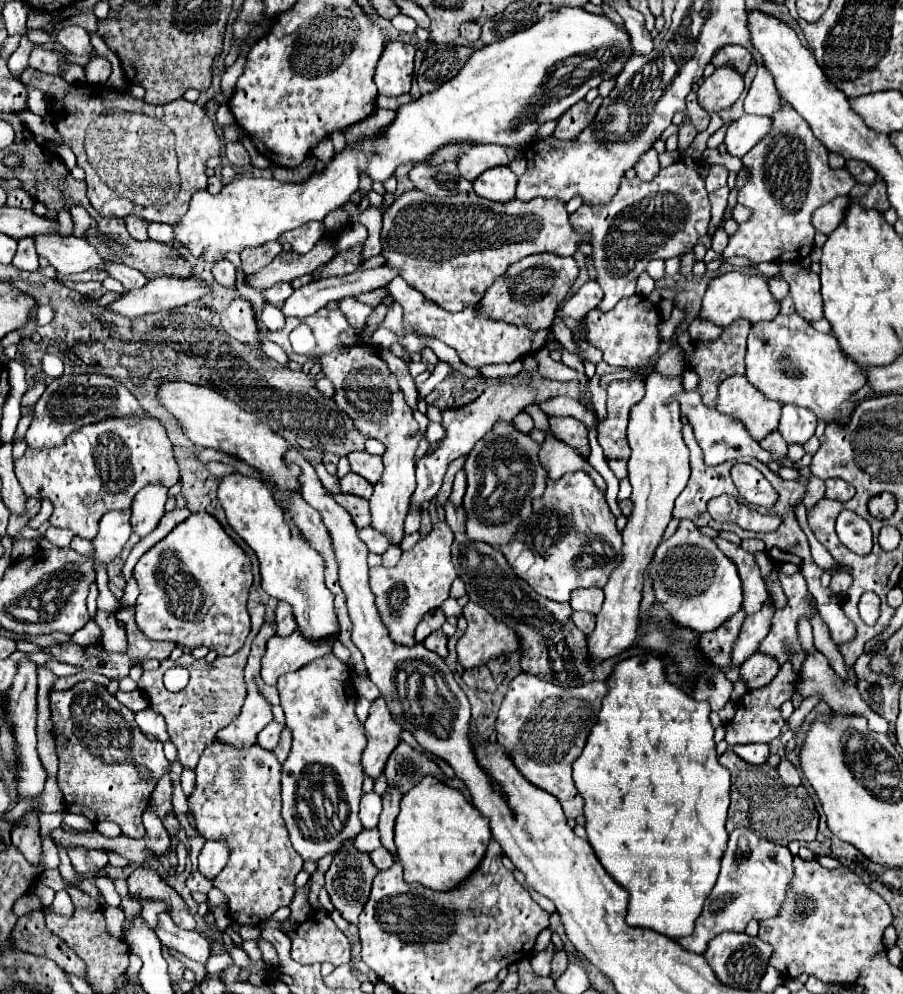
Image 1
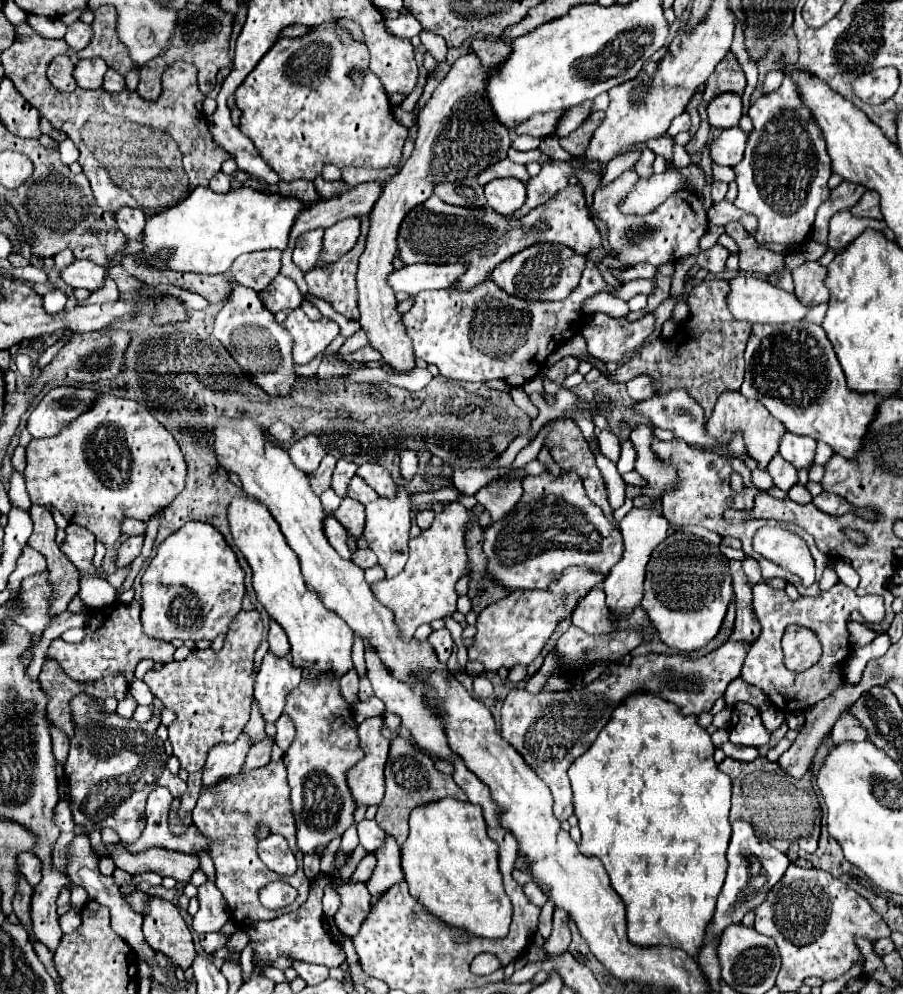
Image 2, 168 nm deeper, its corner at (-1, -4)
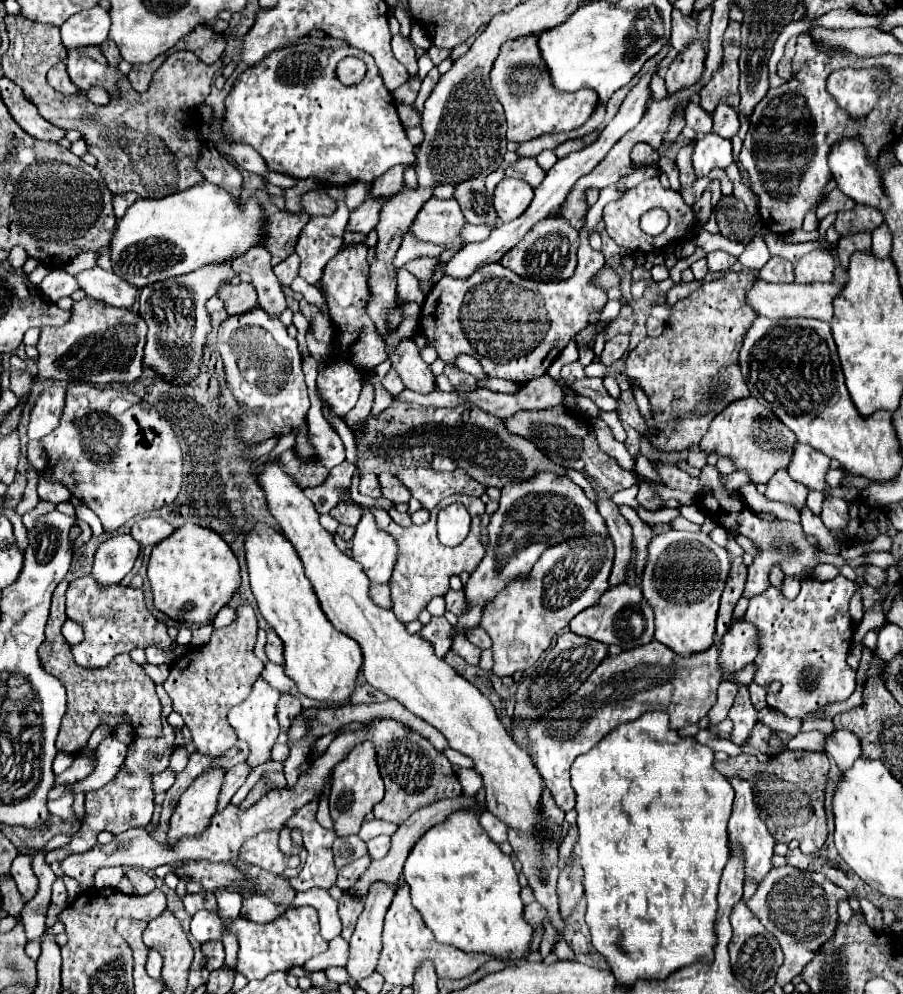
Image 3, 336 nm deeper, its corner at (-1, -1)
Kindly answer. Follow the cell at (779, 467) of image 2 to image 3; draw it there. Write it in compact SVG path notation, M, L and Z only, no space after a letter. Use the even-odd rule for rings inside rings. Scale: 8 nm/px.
M776 470L774 478L770 478L768 482L766 496L770 500L788 502L800 510L806 504L806 492L808 492L806 486L802 486L800 482L794 482L786 470Z

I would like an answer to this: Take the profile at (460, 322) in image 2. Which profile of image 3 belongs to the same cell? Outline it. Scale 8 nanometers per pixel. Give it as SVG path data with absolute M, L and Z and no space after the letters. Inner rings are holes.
M608 186L608 188L600 190L598 202L594 206L590 206L590 210L586 214L586 226L580 230L576 272L566 282L532 282L532 280L520 278L518 274L514 274L512 270L504 268L498 262L478 268L476 274L466 280L456 280L450 276L440 278L440 282L436 282L432 286L432 290L428 292L424 306L422 306L422 314L420 314L420 318L422 318L420 332L426 336L426 340L428 340L426 344L438 352L438 358L446 366L452 366L452 368L456 366L456 358L460 354L476 356L482 362L486 374L492 378L502 378L502 380L510 380L516 384L524 384L532 378L546 374L550 364L566 348L570 338L588 324L590 314L604 310L604 306L608 302L606 290L598 290L598 286L594 286L594 282L590 282L590 278L594 278L594 274L598 274L604 268L604 256L602 256L602 252L596 252L590 248L588 236L590 236L590 232L598 230L598 224L602 220L602 208L608 202L620 200L622 196L626 196L626 190L618 190L618 186ZM468 292L470 292L470 310L466 310L466 324L464 324L462 312L464 312L464 300L466 300Z

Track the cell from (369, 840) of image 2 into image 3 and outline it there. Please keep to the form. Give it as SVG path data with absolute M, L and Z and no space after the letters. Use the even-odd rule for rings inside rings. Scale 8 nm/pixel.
M376 836L376 838L368 840L366 846L368 846L368 854L372 856L372 860L380 860L386 856L386 852L390 848L390 836Z

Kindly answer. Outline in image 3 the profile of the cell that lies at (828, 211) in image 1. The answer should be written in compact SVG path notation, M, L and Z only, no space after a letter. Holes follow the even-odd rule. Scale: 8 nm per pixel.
M848 234L848 236L842 236L838 246L836 246L836 252L840 256L840 262L844 268L848 268L848 260L852 256L854 250L870 250L870 234Z

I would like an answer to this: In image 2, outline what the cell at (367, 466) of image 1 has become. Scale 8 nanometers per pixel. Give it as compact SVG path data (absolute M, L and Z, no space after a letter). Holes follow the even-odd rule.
M364 463L358 467L358 475L372 487L380 497L392 499L396 495L396 483L392 475L378 463Z

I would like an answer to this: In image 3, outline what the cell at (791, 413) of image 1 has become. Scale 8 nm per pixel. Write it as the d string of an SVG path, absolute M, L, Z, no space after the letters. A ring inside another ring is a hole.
M796 442L788 466L788 474L796 482L802 482L806 488L824 492L828 488L828 484L824 482L828 466L830 466L830 458L826 458L826 454L818 454L818 450L814 450L812 446Z

